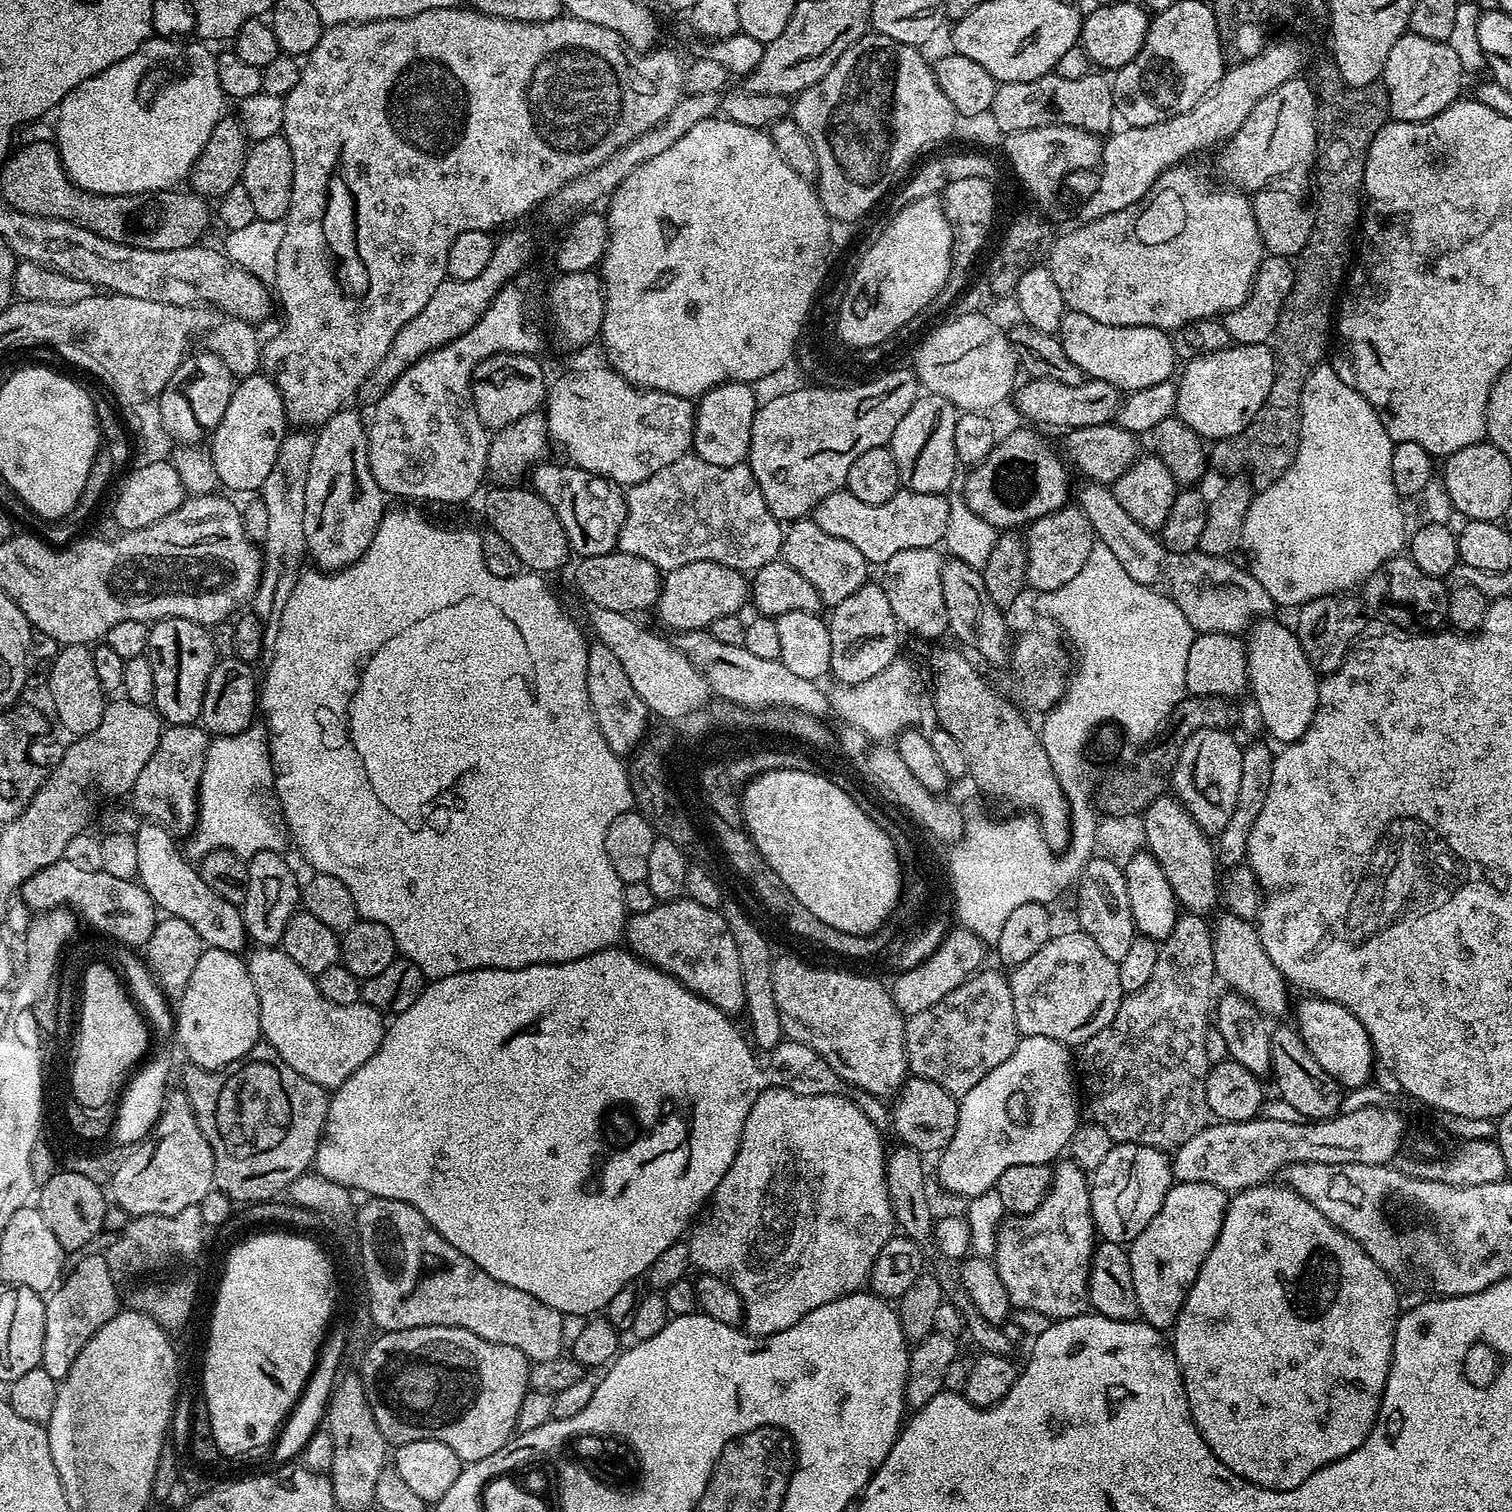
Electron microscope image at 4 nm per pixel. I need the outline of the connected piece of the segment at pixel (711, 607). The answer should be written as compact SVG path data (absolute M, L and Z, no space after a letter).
M690 562L686 566L669 568L663 573L660 585L660 596L656 599L655 615L658 614L668 624L673 624L676 630L698 632L707 630L712 625L714 618L735 616L743 604L750 600L750 584L745 573L730 566L722 566L718 562Z

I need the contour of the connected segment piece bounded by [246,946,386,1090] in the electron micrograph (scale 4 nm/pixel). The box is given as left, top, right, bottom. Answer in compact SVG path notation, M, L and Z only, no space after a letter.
M256 946L246 956L248 973L254 982L254 990L258 994L258 1010L260 1011L260 1035L267 1044L302 1078L310 1078L318 1086L325 1090L335 1090L362 1066L378 1050L378 1046L384 1037L386 1020L377 1008L369 1004L357 1002L355 1004L331 1004L320 993L313 973L302 970L294 958L287 956L283 950L276 946Z

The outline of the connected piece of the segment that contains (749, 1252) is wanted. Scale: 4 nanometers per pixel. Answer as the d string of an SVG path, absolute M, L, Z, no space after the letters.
M768 1086L754 1102L746 1118L746 1126L742 1130L738 1154L730 1170L726 1170L722 1182L718 1182L718 1186L712 1191L712 1199L708 1201L702 1219L691 1229L686 1240L693 1265L697 1269L700 1267L701 1273L708 1273L725 1280L739 1294L743 1304L742 1324L751 1335L778 1334L794 1326L794 1322L806 1318L810 1310L818 1310L818 1306L826 1306L826 1302L834 1302L865 1287L879 1251L894 1235L892 1207L886 1190L884 1173L886 1147L884 1148L883 1142L880 1141L880 1132L876 1128L878 1128L877 1125L868 1121L866 1115L862 1114L862 1110L844 1096L803 1097L802 1094L792 1093L790 1090Z

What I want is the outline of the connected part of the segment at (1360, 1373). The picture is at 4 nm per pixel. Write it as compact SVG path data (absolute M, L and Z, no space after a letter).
M1265 1182L1253 1188L1237 1192L1229 1199L1228 1208L1224 1211L1222 1230L1218 1234L1218 1238L1214 1242L1206 1262L1202 1262L1202 1266L1198 1270L1198 1278L1194 1278L1194 1282L1188 1291L1188 1297L1184 1299L1184 1305L1176 1319L1174 1331L1171 1333L1173 1336L1170 1336L1170 1347L1176 1354L1176 1361L1184 1379L1186 1398L1192 1411L1192 1421L1196 1424L1198 1431L1200 1431L1200 1437L1204 1439L1206 1446L1210 1446L1212 1453L1230 1471L1238 1474L1244 1480L1250 1481L1251 1484L1258 1485L1259 1488L1269 1488L1275 1492L1289 1492L1298 1486L1302 1486L1302 1482L1306 1482L1306 1478L1310 1478L1310 1474L1314 1474L1322 1466L1338 1462L1338 1458L1346 1458L1346 1454L1358 1450L1358 1446L1362 1446L1362 1442L1366 1442L1370 1430L1376 1424L1376 1415L1382 1402L1386 1378L1392 1365L1392 1347L1394 1346L1394 1334L1396 1333L1396 1319L1399 1318L1402 1311L1402 1303L1400 1304L1399 1298L1396 1297L1396 1288L1392 1284L1395 1284L1393 1277L1384 1272L1382 1266L1378 1266L1378 1262L1374 1262L1374 1258L1370 1258L1370 1254L1366 1254L1366 1250L1362 1250L1362 1246L1358 1246L1358 1242L1354 1242L1354 1238L1350 1238L1345 1232L1335 1228L1325 1216L1318 1214L1318 1210L1314 1210L1314 1206L1310 1206L1310 1202L1306 1202L1306 1198L1302 1198L1294 1190L1283 1187L1276 1182Z

